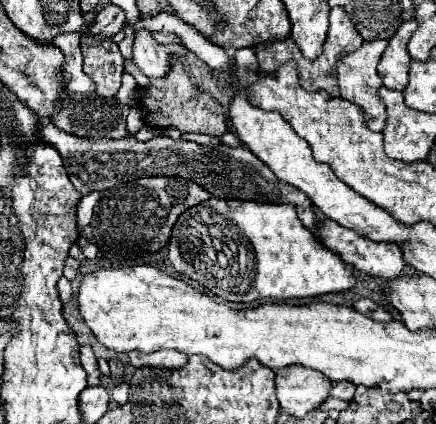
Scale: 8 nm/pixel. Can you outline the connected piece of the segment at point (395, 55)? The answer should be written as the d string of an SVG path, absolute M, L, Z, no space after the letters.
M407 20L397 30L397 34L389 40L387 50L381 56L379 76L381 76L383 84L393 90L405 90L405 86L409 84L411 56L407 52L407 44L415 30L417 30L417 20Z

